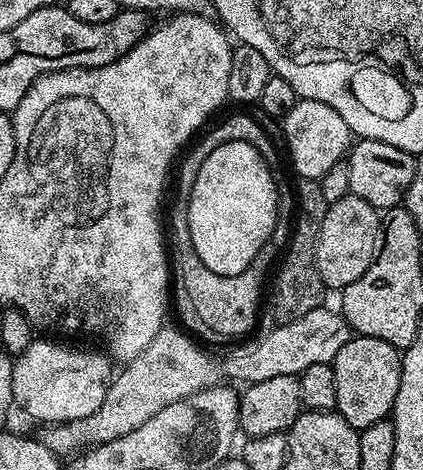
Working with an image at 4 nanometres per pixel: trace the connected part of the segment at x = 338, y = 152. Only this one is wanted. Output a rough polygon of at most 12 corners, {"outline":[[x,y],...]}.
{"outline":[[297,99],[282,121],[300,180],[322,179],[354,134],[326,102]]}

